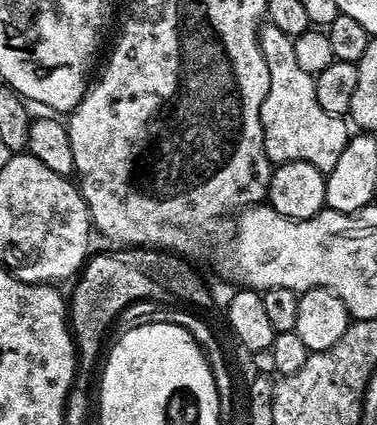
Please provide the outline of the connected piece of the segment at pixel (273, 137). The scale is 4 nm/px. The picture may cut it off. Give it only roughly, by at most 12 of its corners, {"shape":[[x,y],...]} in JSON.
{"shape":[[267,22],[260,121],[273,165],[334,170],[350,139],[326,114],[294,39]]}

